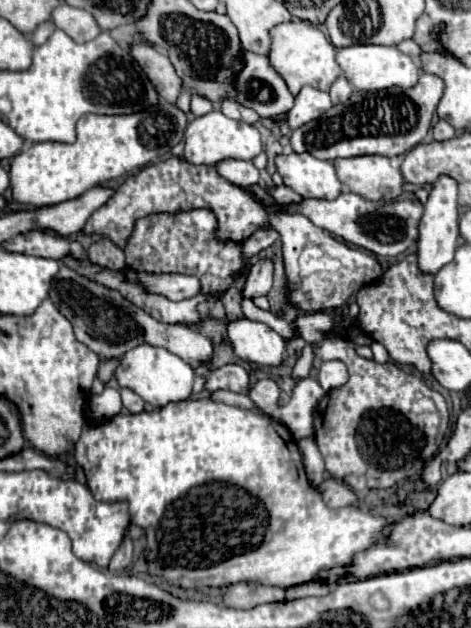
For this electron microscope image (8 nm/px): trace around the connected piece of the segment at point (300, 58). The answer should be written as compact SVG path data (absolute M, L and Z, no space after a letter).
M292 20L292 22L278 24L274 26L274 30L270 30L270 38L272 38L272 44L270 44L268 60L274 66L274 70L282 74L288 90L294 96L298 94L302 86L312 86L312 88L328 92L330 84L342 74L338 62L334 60L334 54L336 54L334 44L328 42L326 36L310 22Z

